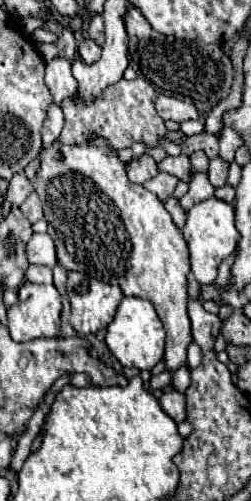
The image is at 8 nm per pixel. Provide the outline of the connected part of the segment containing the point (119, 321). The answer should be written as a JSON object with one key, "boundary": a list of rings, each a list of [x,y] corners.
{"boundary":[[[122,298],[114,320],[106,332],[106,344],[114,358],[126,368],[152,370],[164,356],[164,328],[150,300],[144,298]]]}

